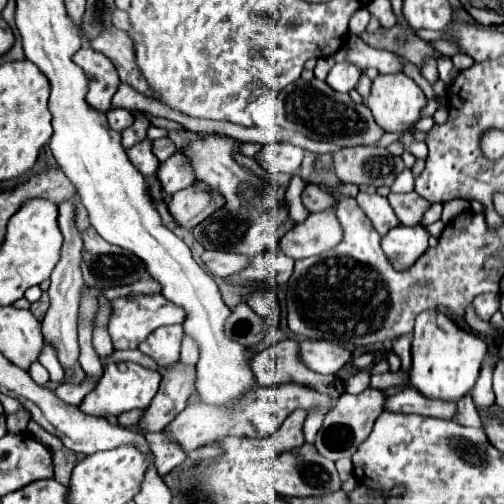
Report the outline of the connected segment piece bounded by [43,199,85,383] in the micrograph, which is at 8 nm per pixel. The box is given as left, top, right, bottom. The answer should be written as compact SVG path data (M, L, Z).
M71 199L59 203L59 229L65 237L63 249L61 249L61 261L51 273L51 287L49 287L49 297L51 297L51 307L43 319L43 337L59 351L59 361L65 369L65 375L69 377L69 383L81 383L85 377L85 371L79 365L79 343L77 343L77 309L79 309L79 299L81 299L81 289L85 287L83 277L81 277L81 253L83 253L83 237L81 231L75 225L75 203Z

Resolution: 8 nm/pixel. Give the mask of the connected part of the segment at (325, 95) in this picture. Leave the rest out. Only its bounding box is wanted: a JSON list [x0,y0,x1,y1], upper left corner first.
[277,79,383,147]

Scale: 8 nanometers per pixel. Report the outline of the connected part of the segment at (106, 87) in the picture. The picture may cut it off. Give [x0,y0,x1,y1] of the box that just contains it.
[73,47,119,111]

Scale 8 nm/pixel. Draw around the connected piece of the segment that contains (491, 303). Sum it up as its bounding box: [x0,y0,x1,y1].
[473,293,499,321]

